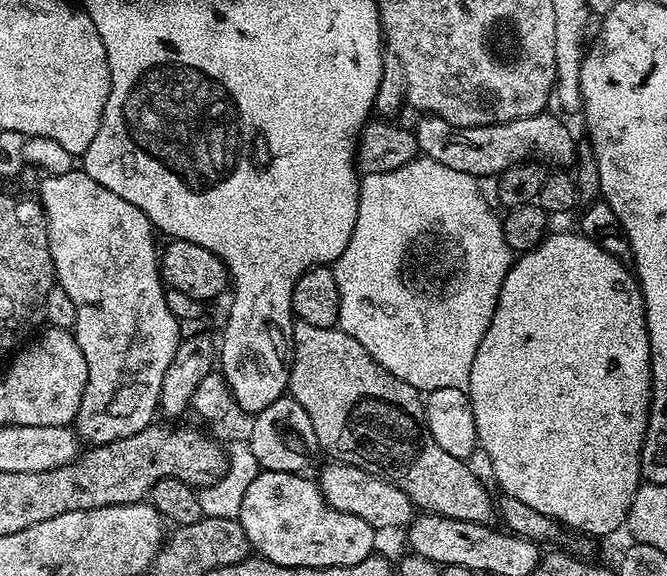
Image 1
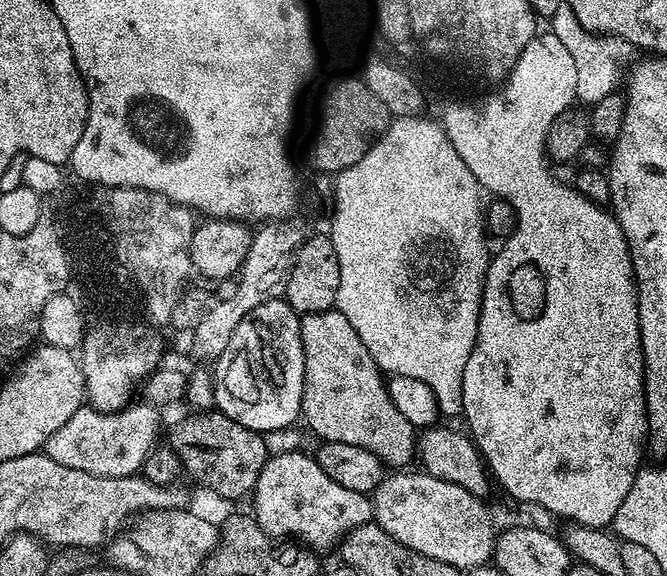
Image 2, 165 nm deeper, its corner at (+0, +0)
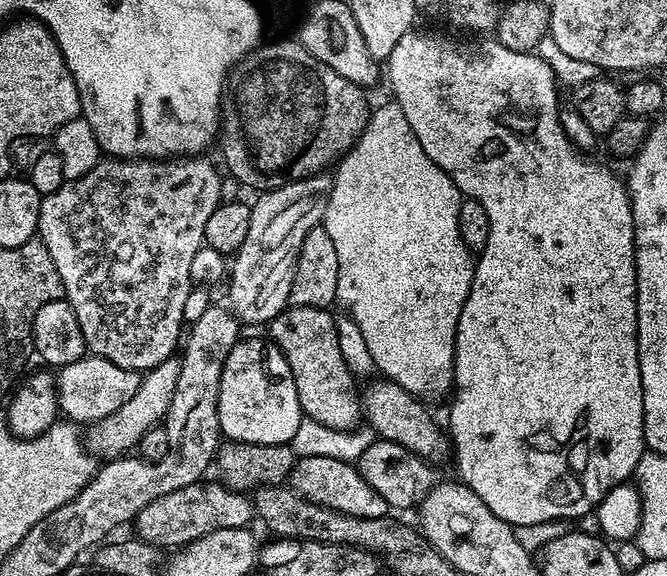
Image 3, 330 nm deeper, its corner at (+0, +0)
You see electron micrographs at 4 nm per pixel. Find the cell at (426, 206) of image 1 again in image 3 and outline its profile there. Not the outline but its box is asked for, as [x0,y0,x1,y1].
[322,102,474,402]

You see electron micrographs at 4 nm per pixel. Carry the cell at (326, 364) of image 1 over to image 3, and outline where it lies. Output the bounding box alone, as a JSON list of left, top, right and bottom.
[267,306,362,430]

